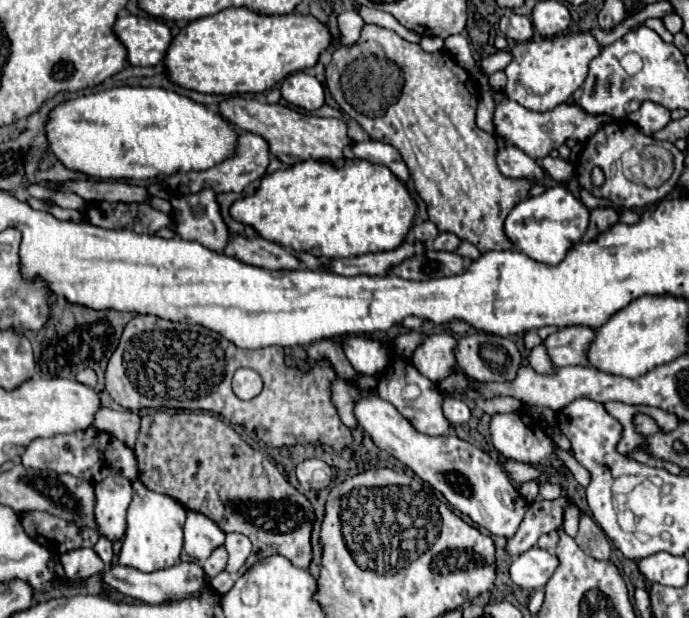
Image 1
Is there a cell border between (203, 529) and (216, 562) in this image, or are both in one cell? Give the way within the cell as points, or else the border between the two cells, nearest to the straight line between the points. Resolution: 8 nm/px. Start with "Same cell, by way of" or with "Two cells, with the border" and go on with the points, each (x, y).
Two cells, with the border (201, 564), (206, 559), (208, 559), (208, 557), (210, 557), (210, 555), (212, 555), (212, 553), (216, 549), (218, 549), (218, 547), (224, 546)

